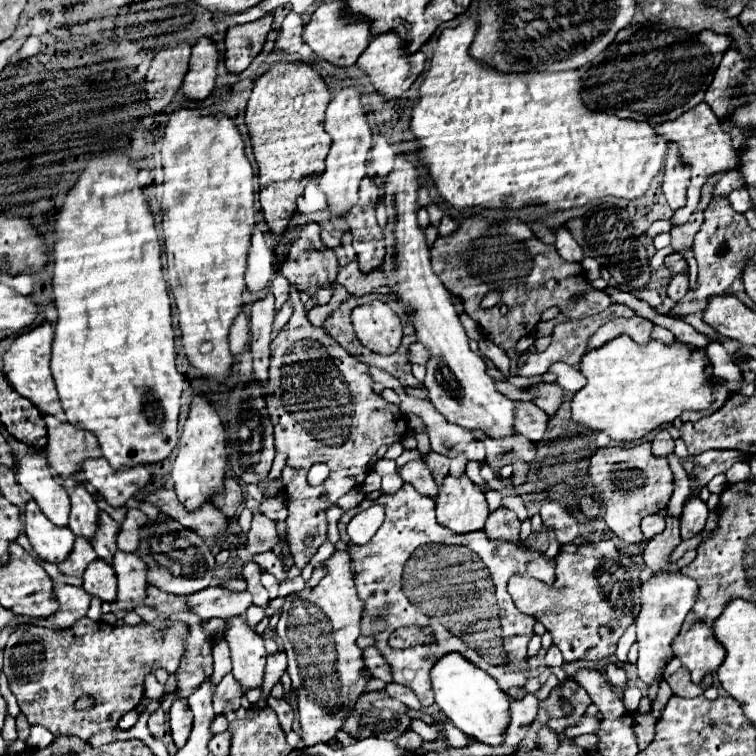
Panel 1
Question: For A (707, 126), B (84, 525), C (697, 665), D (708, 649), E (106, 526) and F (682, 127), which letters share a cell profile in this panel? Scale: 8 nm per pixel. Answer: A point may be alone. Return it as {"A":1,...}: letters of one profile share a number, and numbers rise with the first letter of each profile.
{"A":1,"B":2,"C":3,"D":3,"E":4,"F":1}

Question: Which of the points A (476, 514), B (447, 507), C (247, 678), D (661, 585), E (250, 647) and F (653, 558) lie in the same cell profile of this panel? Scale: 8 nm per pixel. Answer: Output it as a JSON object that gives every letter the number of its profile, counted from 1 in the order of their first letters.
{"A":1,"B":1,"C":2,"D":3,"E":2,"F":4}

